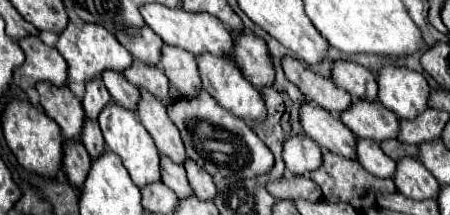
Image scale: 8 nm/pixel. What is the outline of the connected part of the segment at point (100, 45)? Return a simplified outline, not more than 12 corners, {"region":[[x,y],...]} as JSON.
{"region":[[69,21],[57,51],[67,81],[123,71],[131,53],[101,25]]}

